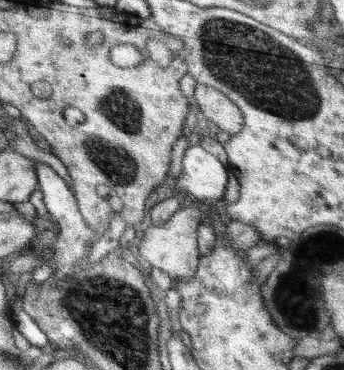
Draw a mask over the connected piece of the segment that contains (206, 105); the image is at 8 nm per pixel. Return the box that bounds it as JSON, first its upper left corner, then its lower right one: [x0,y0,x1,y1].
[193,84,244,135]

